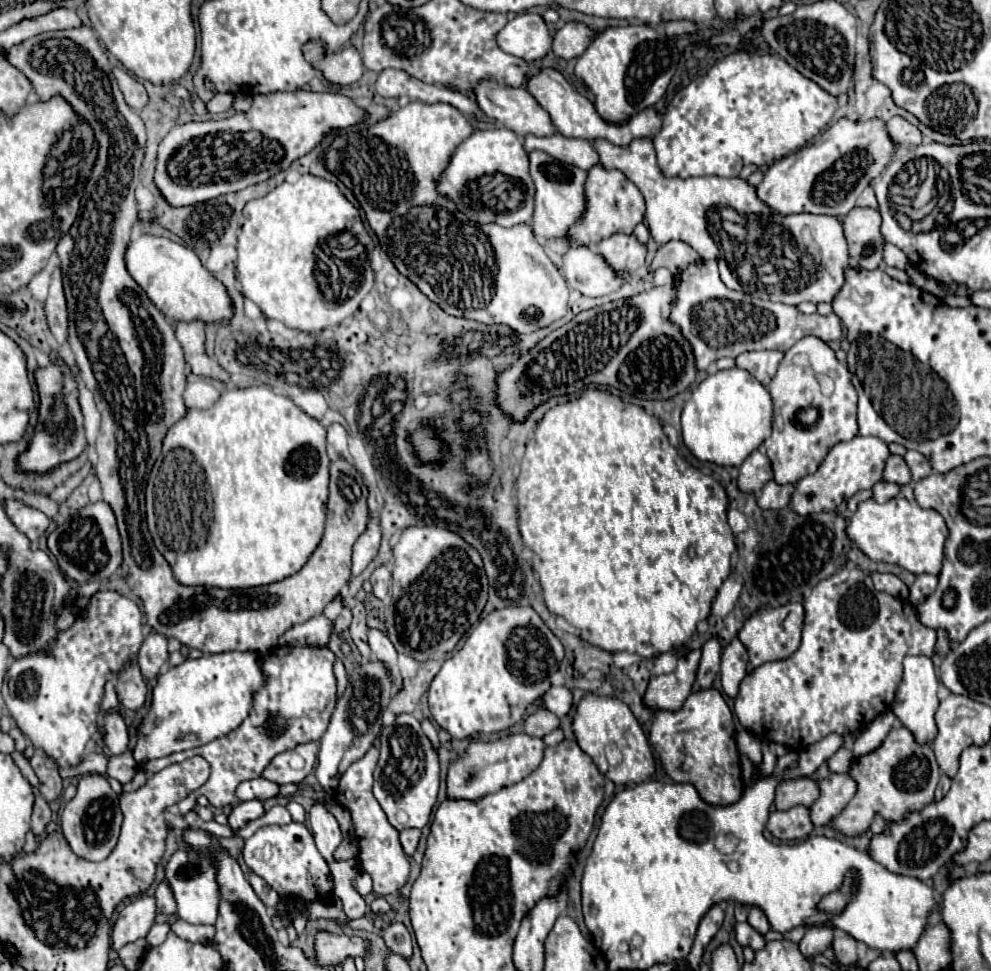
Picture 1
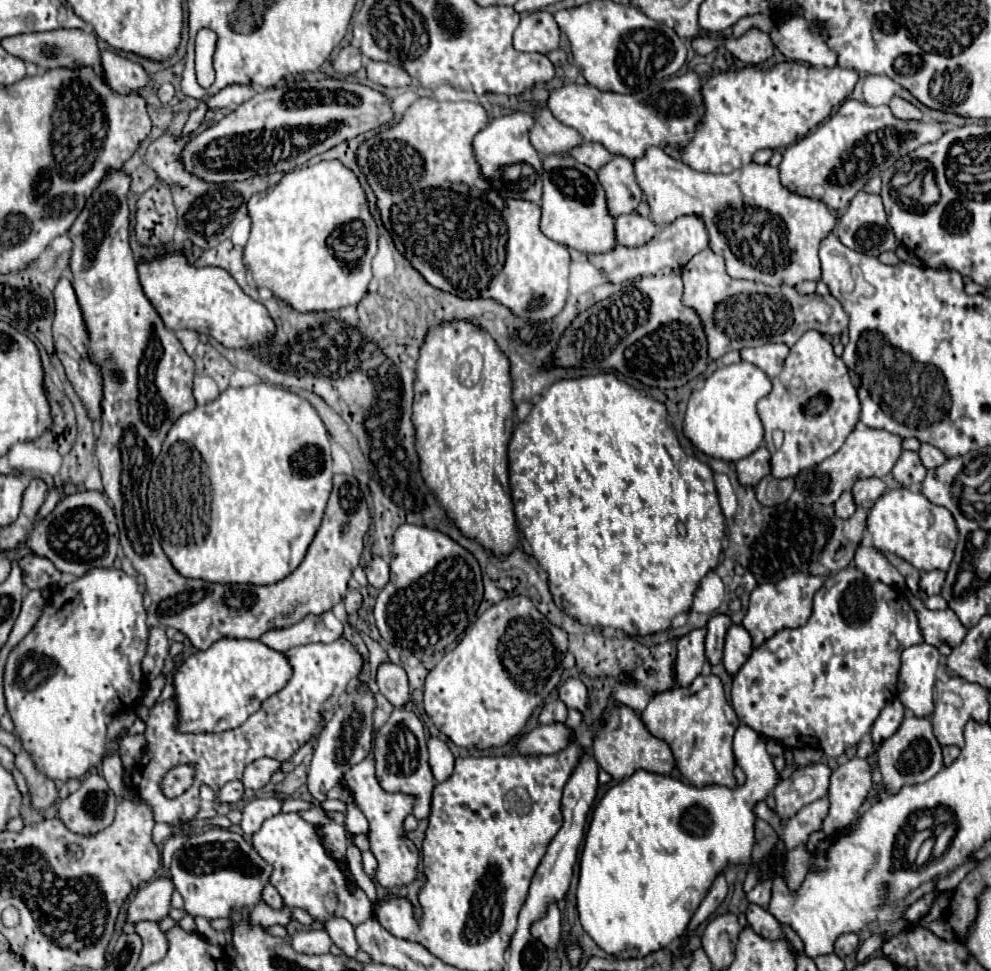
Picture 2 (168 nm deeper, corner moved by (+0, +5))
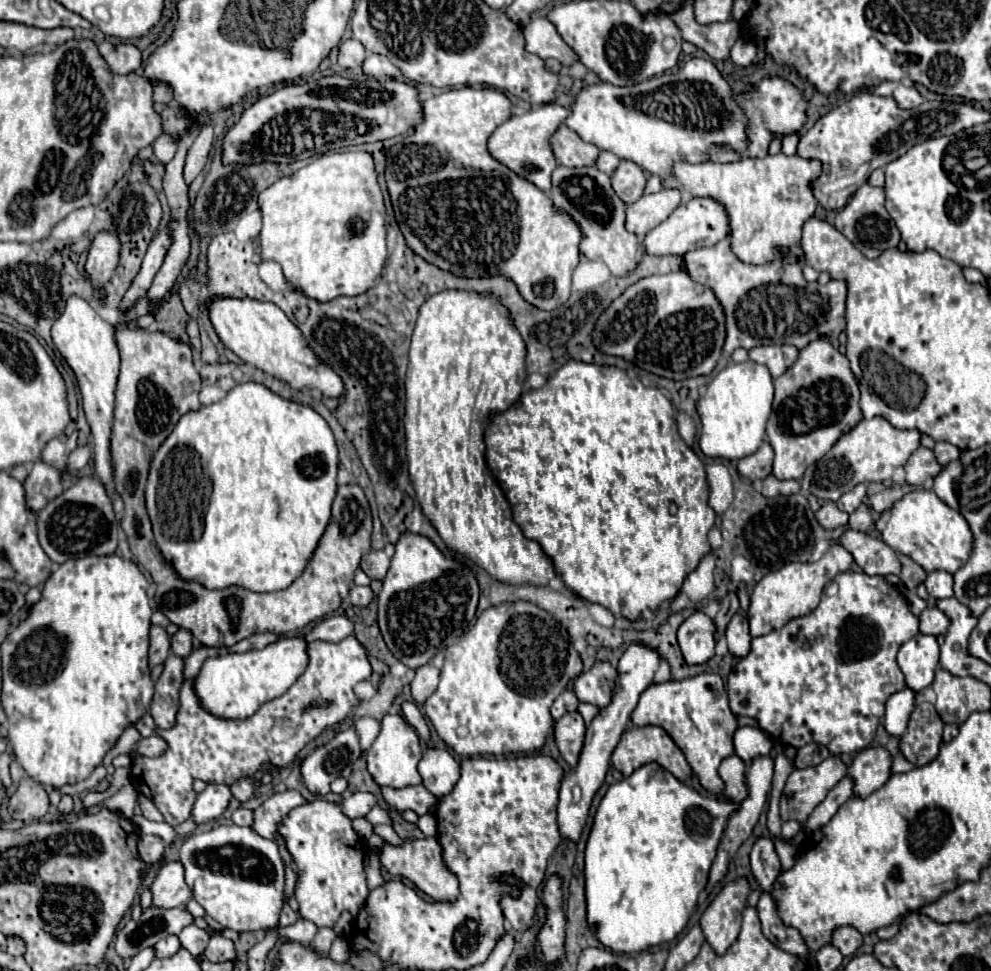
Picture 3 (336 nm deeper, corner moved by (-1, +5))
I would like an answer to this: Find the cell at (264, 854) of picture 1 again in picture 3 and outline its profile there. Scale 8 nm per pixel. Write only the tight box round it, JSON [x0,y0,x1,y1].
[278,800,368,928]

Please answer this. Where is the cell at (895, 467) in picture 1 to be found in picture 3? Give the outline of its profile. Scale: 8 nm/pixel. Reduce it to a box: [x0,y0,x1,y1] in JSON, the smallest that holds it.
[906,446,942,486]

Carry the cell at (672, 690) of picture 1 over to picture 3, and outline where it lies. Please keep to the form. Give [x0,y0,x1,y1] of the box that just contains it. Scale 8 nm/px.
[678,610,716,664]

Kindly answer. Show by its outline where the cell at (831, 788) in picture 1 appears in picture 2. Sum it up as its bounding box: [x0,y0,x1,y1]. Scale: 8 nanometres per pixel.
[823,758,871,836]

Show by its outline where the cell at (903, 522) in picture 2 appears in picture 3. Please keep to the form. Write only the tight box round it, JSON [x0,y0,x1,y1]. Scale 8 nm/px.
[882,490,974,574]

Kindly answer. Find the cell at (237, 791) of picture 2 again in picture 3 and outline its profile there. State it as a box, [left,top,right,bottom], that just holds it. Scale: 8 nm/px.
[192,784,232,824]

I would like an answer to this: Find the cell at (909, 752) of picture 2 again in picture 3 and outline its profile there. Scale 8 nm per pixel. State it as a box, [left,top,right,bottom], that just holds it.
[900,704,944,766]

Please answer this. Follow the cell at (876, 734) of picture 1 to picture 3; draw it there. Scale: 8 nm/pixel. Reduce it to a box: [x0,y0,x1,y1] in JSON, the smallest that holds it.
[884,688,916,736]

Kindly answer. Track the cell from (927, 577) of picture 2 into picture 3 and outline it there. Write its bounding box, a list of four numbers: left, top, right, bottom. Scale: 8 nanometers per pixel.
[924,570,954,600]

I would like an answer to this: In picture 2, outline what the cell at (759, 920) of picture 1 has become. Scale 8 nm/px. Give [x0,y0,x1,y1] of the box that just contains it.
[747,880,771,908]

